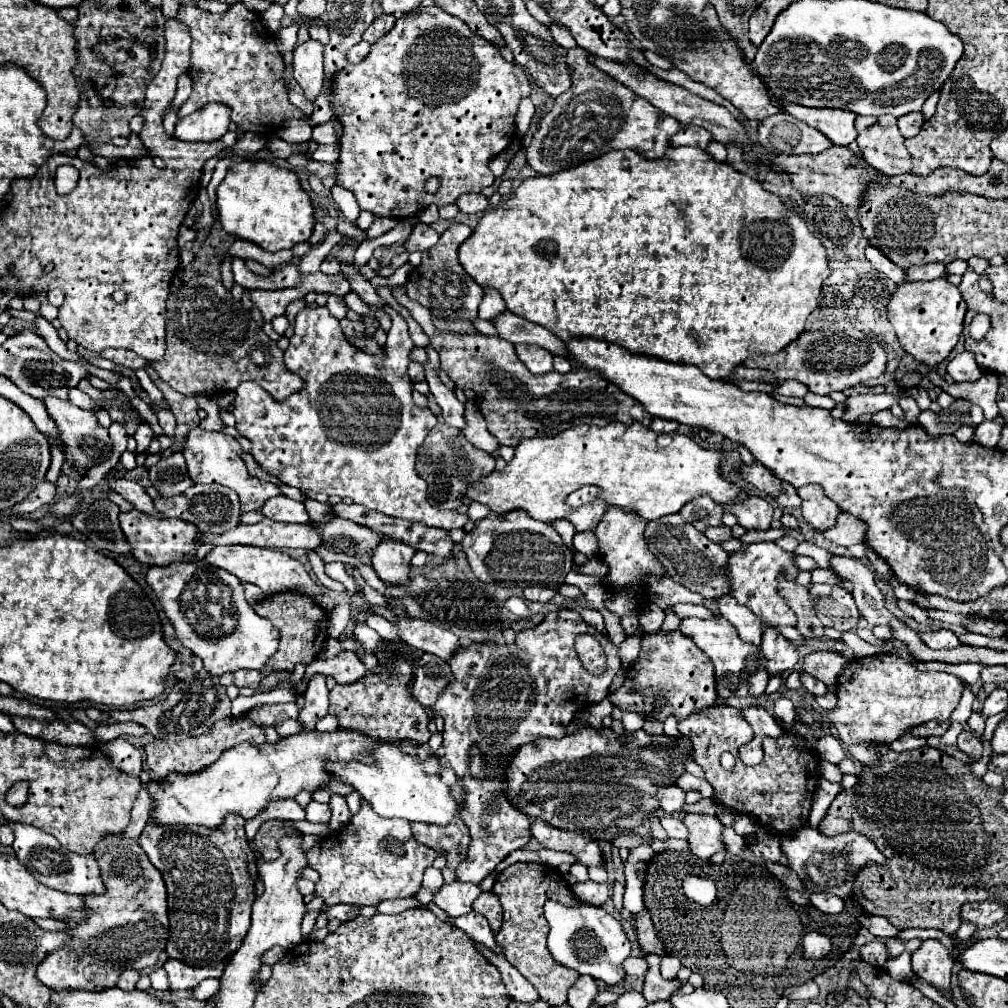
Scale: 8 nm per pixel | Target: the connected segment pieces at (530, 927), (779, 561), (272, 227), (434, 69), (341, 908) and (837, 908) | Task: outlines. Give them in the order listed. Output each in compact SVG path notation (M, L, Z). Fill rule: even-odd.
M517 862L503 870L491 888L493 894L499 896L503 908L503 924L499 932L495 932L495 942L503 948L503 954L539 992L541 1000L549 1006L561 1006L567 1002L567 990L575 984L579 974L571 968L557 964L549 950L547 950L547 932L549 924L543 916L543 904L547 900L557 900L563 906L577 906L579 900L575 898L571 886L563 880L557 868L537 864L537 862Z
M753 542L745 546L743 550L737 550L735 554L729 554L729 566L727 566L727 576L729 576L729 586L731 586L731 596L747 606L757 618L763 622L771 624L783 624L783 626L797 626L797 616L795 612L787 606L787 602L779 596L779 572L787 572L787 580L795 580L799 574L799 568L795 566L795 554L785 552L779 548L775 542Z
M235 162L217 186L217 208L221 226L227 234L249 240L267 252L285 250L299 242L307 242L315 226L311 198L299 186L297 176L269 162Z
M427 6L427 8L415 10L411 14L405 14L395 22L395 26L383 38L379 38L371 46L371 52L367 54L365 60L361 60L359 64L349 64L349 66L345 66L345 70L339 70L337 74L333 74L333 112L335 112L335 118L343 126L343 134L339 138L341 152L339 152L337 182L343 188L347 188L349 192L353 192L361 210L369 210L375 216L387 216L387 218L395 218L395 220L397 218L413 218L431 204L435 204L437 208L447 206L447 204L455 204L455 200L461 194L481 192L485 186L491 186L495 182L495 176L489 170L489 160L493 156L497 156L499 152L503 152L509 146L509 142L517 136L515 112L517 112L519 102L523 98L527 98L529 94L531 94L531 82L529 82L525 68L519 64L507 62L499 54L499 50L493 42L483 40L481 36L473 34L469 30L469 26L465 26L465 22L461 22L459 18L453 18L451 14L441 10L439 6ZM431 176L435 176L439 180L439 188L433 194L425 190L425 182Z
M339 904L339 906L331 906L331 908L323 908L329 916L339 918L341 922L345 920L353 920L359 916L359 908L357 906L349 906L349 904Z
M813 892L811 904L825 914L839 914L843 910L843 900L829 894L829 892Z

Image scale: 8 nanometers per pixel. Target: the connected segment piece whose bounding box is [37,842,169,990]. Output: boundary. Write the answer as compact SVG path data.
M137 842L113 846L97 858L97 864L101 870L105 892L99 896L85 896L85 906L89 906L89 918L85 918L85 922L73 922L73 918L59 918L67 924L67 934L71 942L59 950L53 950L53 954L47 954L37 966L39 982L53 990L105 990L117 986L119 976L127 968L143 970L147 966L155 966L159 954L165 950L165 942L169 936L167 890L161 872L149 862L141 846Z

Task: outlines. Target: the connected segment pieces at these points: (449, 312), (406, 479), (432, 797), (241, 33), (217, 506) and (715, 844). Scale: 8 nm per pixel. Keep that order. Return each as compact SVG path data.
M453 224L449 230L445 230L439 238L439 242L423 252L423 262L417 266L407 280L407 296L421 302L425 308L433 314L433 324L439 330L451 330L451 332L475 332L471 320L477 318L477 306L483 298L481 286L463 270L457 258L459 246L471 236L471 228L465 224Z
M385 306L383 310L393 322L387 338L387 352L383 356L369 356L343 340L339 320L333 318L327 308L303 308L295 318L295 332L289 338L289 348L285 350L285 366L291 372L301 374L305 388L285 400L275 400L259 384L241 382L235 390L235 428L253 444L251 454L255 462L287 486L325 492L329 496L337 494L341 498L349 496L355 504L361 504L369 510L421 522L433 528L463 528L469 522L469 516L459 514L457 510L449 512L433 508L427 502L427 484L415 470L417 448L437 424L437 418L429 408L417 406L411 398L413 388L411 378L407 376L407 366L415 344L407 332L407 322L391 306Z
M393 742L393 744L375 746L371 764L359 760L349 760L349 762L327 760L325 770L329 770L329 774L341 780L343 784L357 790L361 798L369 802L379 816L447 826L453 820L453 816L461 812L461 806L453 800L449 788L441 782L437 774L425 774L425 770L421 770L421 760L429 758L429 754L433 752L427 746L421 746L417 748L417 758L413 758L411 754L405 754L399 744Z
M239 2L233 4L229 12L222 14L213 14L194 5L182 4L178 9L177 18L189 26L189 34L193 38L191 62L189 62L189 76L193 80L193 92L189 100L181 106L179 118L193 114L195 110L203 108L209 102L219 102L231 108L231 120L239 126L241 132L255 132L265 138L275 136L285 120L303 118L301 110L297 110L287 98L287 88L283 82L285 66L277 50L277 44L273 44L265 28L259 28L259 16L255 12L249 12Z
M193 484L189 490L185 490L179 496L173 498L155 498L155 510L167 518L181 518L185 522L195 524L203 532L223 534L225 530L231 530L239 526L239 500L233 490L227 490L219 484Z
M687 814L683 818L683 824L689 830L687 842L689 850L701 858L709 860L715 852L723 850L725 844L721 842L721 822L717 816L707 816L707 814Z

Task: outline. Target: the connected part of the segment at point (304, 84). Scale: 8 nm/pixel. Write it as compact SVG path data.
M309 40L305 44L295 46L293 52L293 70L295 70L295 80L305 92L305 98L309 102L315 102L317 94L321 92L323 86L323 44Z

